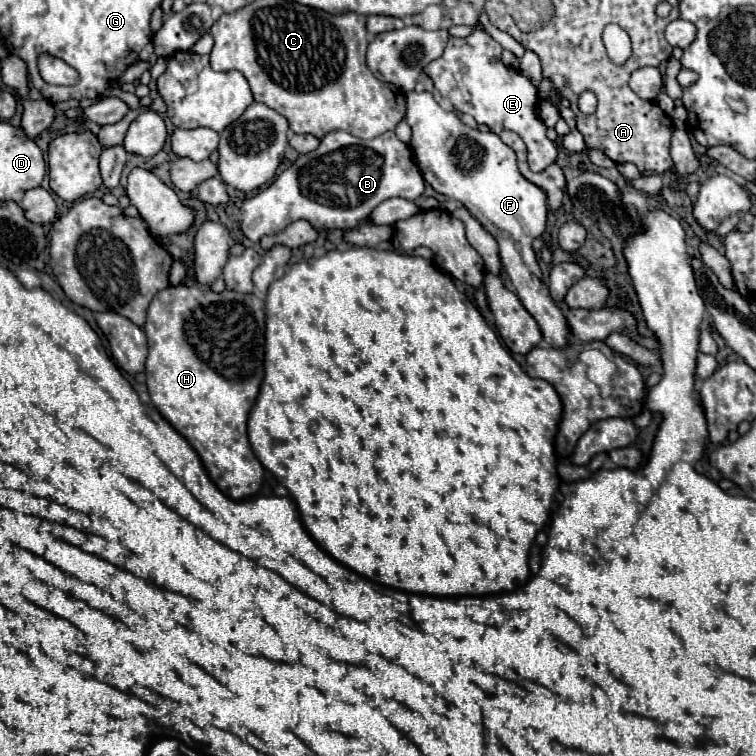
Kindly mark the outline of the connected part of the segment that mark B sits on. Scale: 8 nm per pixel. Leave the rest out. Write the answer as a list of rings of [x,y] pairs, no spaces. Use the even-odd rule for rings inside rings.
[[[345,130],[329,132],[317,150],[301,154],[265,190],[245,200],[239,208],[241,230],[251,242],[279,234],[295,220],[307,220],[313,228],[353,230],[363,224],[373,208],[389,198],[417,200],[425,190],[423,176],[413,162],[411,148],[395,132],[373,140],[361,140]]]

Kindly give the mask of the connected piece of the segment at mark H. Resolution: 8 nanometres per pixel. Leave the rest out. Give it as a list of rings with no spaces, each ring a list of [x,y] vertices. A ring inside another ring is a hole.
[[[169,286],[157,292],[147,308],[145,336],[149,344],[145,376],[151,404],[191,444],[209,478],[225,496],[233,500],[257,496],[263,466],[249,446],[247,416],[263,380],[263,300],[231,290],[215,294],[199,286]]]

